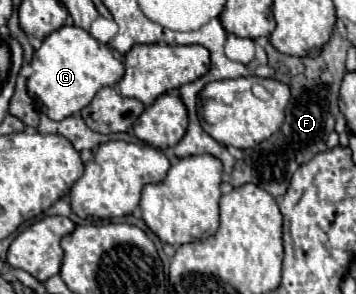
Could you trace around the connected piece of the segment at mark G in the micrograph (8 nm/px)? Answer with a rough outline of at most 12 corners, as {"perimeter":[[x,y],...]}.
{"perimeter":[[74,25],[34,51],[28,95],[54,121],[78,113],[124,65]]}

